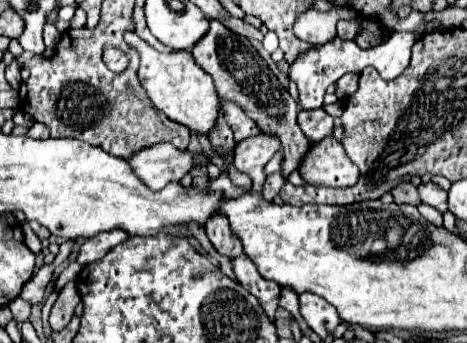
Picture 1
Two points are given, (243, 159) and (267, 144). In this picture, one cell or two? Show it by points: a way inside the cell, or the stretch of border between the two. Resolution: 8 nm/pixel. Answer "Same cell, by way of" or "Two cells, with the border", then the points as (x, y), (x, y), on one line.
Same cell, by way of (255, 151)

